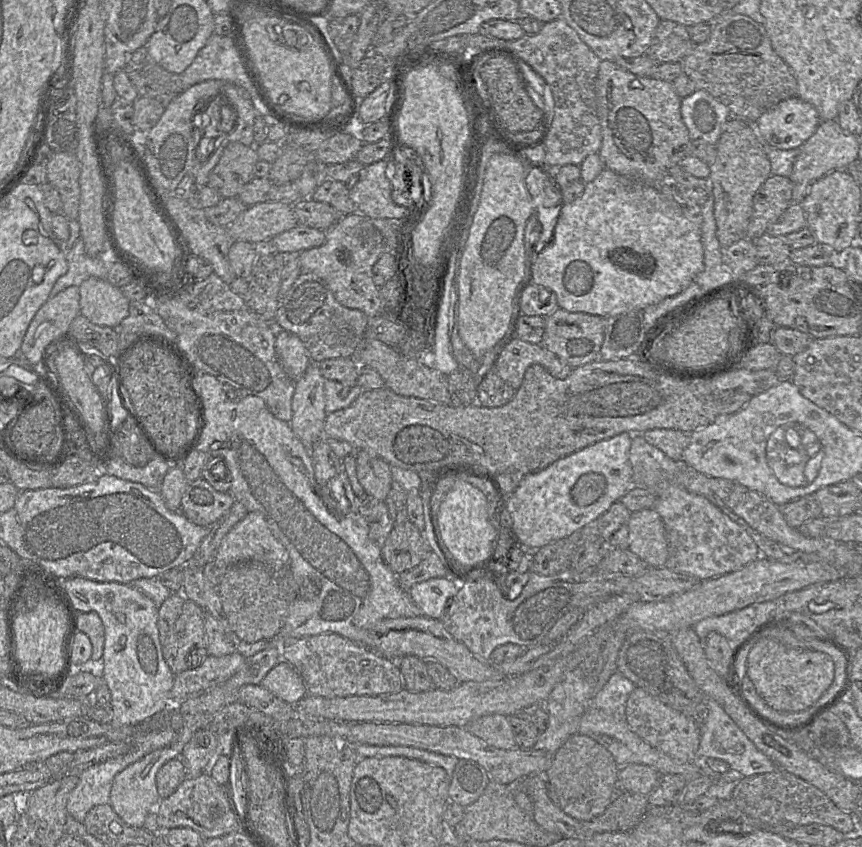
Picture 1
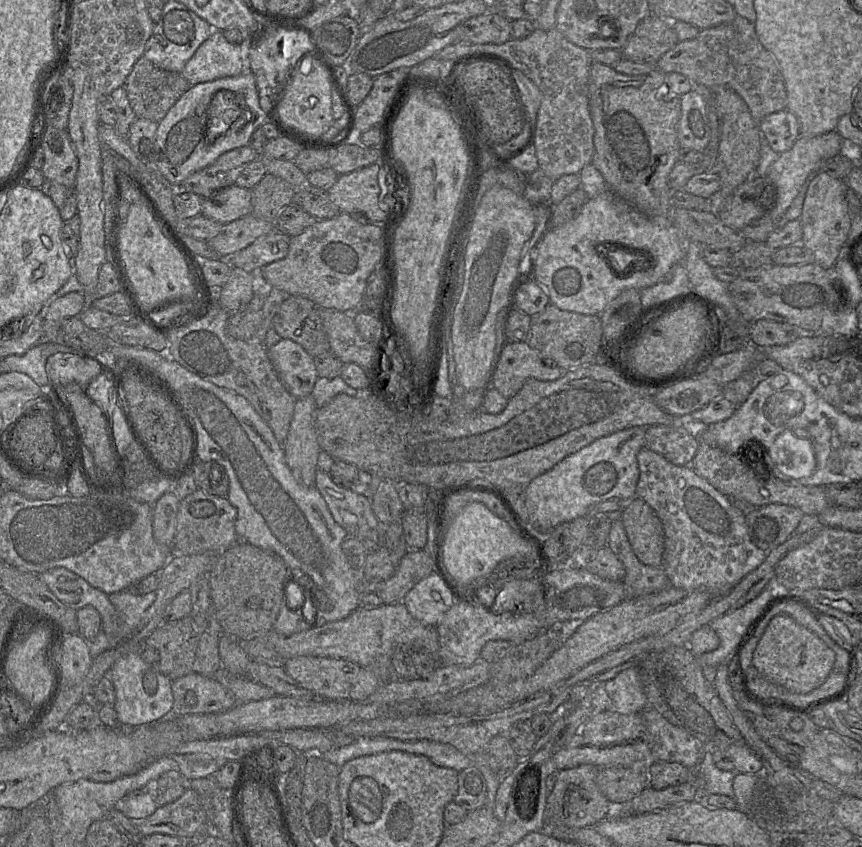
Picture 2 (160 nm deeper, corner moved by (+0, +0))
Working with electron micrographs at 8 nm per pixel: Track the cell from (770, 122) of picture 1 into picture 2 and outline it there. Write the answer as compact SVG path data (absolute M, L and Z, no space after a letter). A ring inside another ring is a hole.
M787 108L764 117L759 122L759 129L778 154L790 150L800 137L798 120Z

